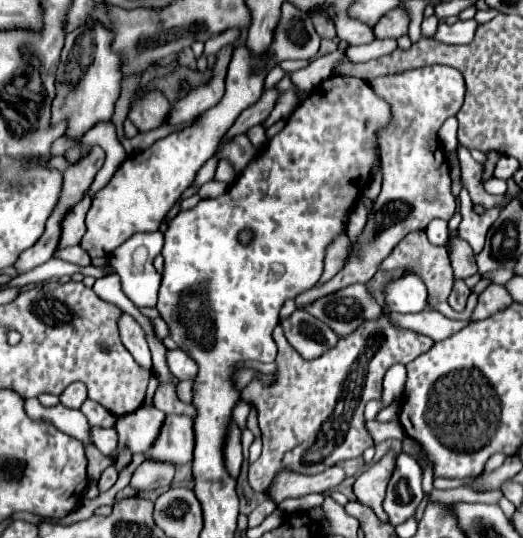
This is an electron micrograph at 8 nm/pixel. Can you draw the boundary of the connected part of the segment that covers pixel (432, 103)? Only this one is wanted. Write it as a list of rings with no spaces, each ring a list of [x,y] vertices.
[[[437,64],[395,76],[381,76],[371,80],[371,86],[377,96],[391,106],[391,122],[387,122],[387,126],[383,126],[377,134],[381,146],[383,188],[369,212],[363,232],[357,236],[355,244],[351,244],[351,258],[347,258],[347,266],[343,266],[343,270],[325,284],[315,284],[311,290],[299,294],[299,298],[295,298],[299,308],[321,296],[337,292],[343,286],[355,282],[365,284],[405,234],[425,230],[433,218],[451,220],[453,216],[455,198],[451,194],[449,166],[437,138],[437,130],[449,116],[455,116],[463,104],[465,82],[461,72]]]

